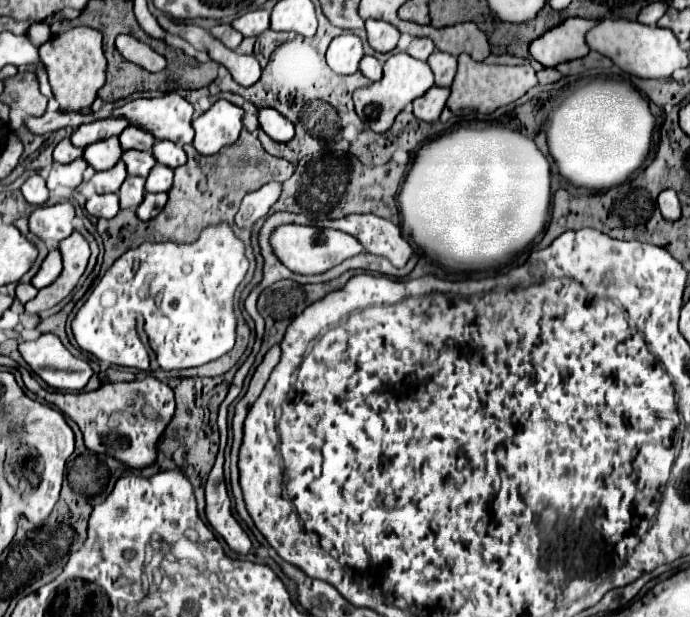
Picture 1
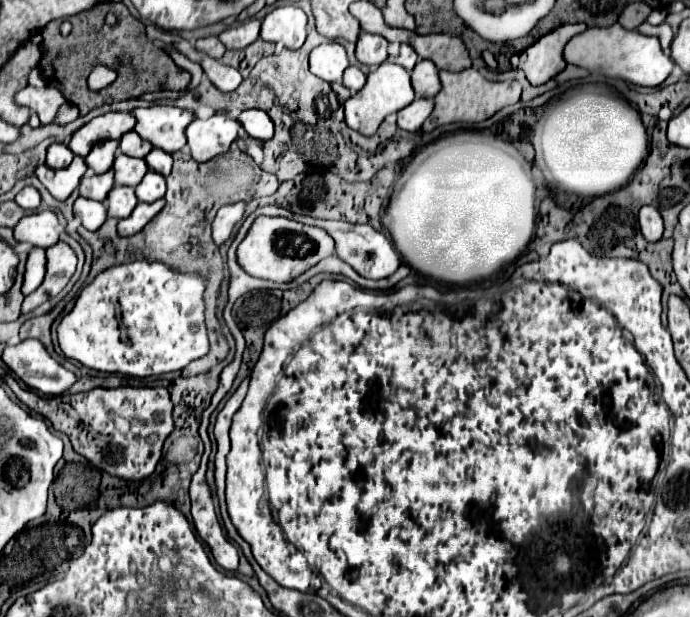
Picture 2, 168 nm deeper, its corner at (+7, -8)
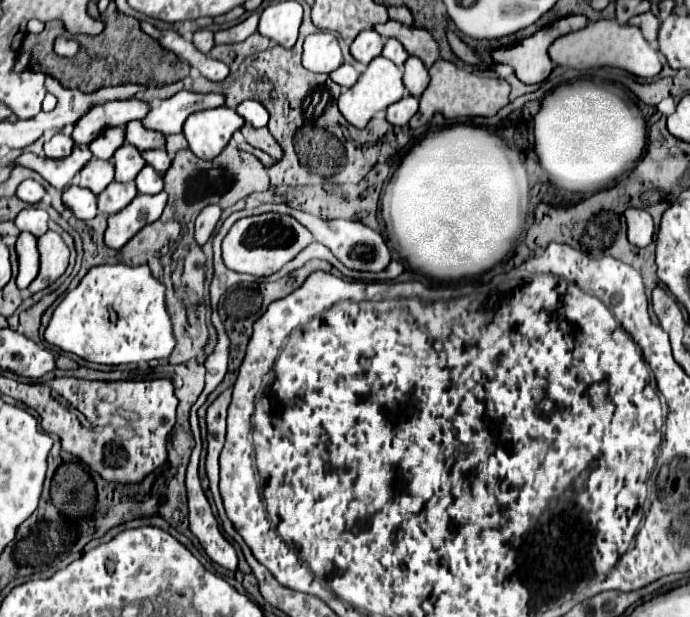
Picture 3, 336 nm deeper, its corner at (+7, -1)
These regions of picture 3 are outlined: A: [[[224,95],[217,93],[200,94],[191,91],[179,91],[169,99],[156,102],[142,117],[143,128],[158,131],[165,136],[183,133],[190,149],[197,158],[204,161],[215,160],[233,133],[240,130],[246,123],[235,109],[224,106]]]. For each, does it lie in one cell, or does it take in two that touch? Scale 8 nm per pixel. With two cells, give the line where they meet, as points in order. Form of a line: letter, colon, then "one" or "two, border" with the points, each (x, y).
A: two, border (223, 106), (193, 112), (184, 121), (183, 132)

